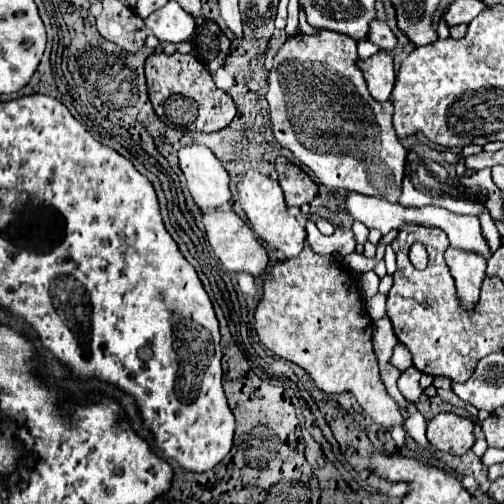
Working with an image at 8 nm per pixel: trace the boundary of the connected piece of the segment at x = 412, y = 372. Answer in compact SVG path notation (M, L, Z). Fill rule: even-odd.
M411 366L401 373L397 381L397 386L399 391L401 391L401 395L403 395L409 403L415 403L423 393L419 383L421 376L422 373L414 366Z

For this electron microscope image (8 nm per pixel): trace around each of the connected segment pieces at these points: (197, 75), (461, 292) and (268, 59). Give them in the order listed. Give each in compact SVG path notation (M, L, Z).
M151 53L145 59L145 79L149 101L157 117L167 125L181 127L183 131L219 131L225 129L237 113L233 99L215 87L211 73L193 55Z
M447 247L445 261L451 269L451 275L457 285L457 295L461 299L463 309L473 309L479 301L479 289L485 277L487 261L479 253Z
M275 29L269 40L269 49L265 56L265 67L269 70L272 67L273 60L282 44L286 41L286 36L279 29Z

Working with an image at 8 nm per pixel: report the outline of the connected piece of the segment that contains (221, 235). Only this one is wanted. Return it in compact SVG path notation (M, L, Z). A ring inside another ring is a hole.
M221 205L219 209L209 209L203 213L203 225L205 225L205 233L209 237L209 245L213 247L215 255L219 257L221 265L225 271L229 273L237 273L237 271L245 271L253 277L259 277L265 273L267 269L267 251L261 247L261 243L257 241L257 237L253 235L251 227L247 227L229 205Z

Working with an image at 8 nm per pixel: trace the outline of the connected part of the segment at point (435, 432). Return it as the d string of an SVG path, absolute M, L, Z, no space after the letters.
M439 413L427 423L427 439L437 451L463 455L475 443L473 423L453 413Z

